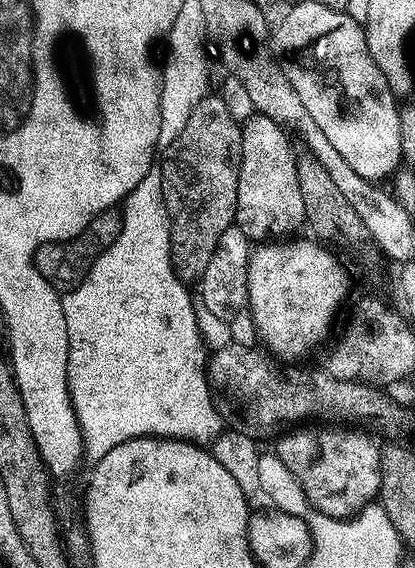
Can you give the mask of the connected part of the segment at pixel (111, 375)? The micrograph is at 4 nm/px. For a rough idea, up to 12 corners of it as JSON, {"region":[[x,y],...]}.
{"region":[[161,169],[64,293],[86,457],[223,430]]}

